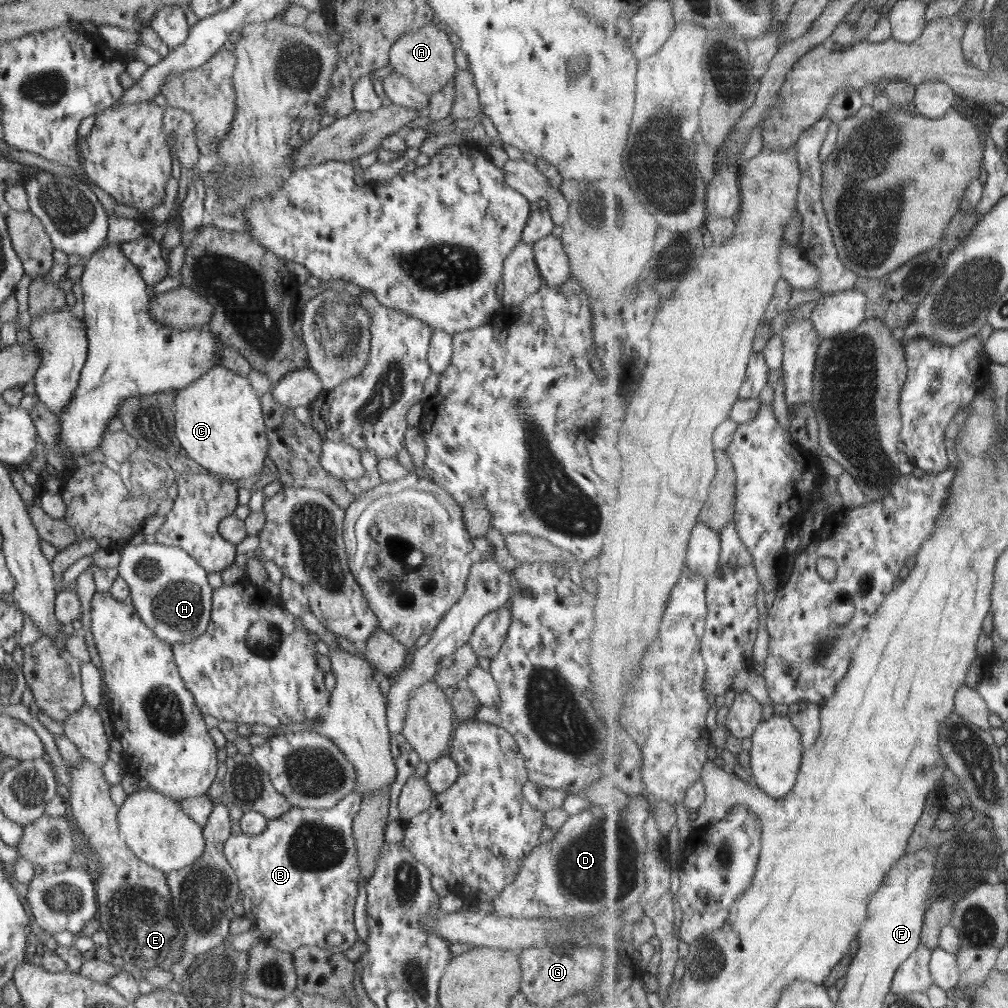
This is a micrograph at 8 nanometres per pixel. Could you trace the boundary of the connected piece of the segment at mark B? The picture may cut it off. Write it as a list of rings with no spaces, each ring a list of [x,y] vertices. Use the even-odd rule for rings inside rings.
[[[356,792],[347,794],[336,803],[336,806],[332,806],[332,809],[326,810],[314,810],[314,809],[300,809],[298,807],[292,807],[283,816],[279,818],[271,819],[267,823],[264,832],[258,835],[248,835],[244,833],[231,835],[227,842],[224,844],[223,854],[230,864],[231,868],[234,869],[237,886],[244,896],[244,914],[243,916],[248,918],[252,922],[252,926],[258,928],[262,933],[263,939],[266,940],[270,946],[282,950],[283,952],[294,952],[296,949],[304,946],[318,946],[329,952],[340,952],[344,953],[350,949],[353,944],[357,941],[356,929],[354,929],[354,904],[358,896],[359,875],[361,874],[360,863],[358,863],[358,851],[356,851],[356,842],[353,836],[353,823],[355,817],[358,815],[361,807],[361,801],[365,798],[360,797]],[[330,932],[340,932],[343,936],[343,942],[338,946],[330,946],[326,941]]]

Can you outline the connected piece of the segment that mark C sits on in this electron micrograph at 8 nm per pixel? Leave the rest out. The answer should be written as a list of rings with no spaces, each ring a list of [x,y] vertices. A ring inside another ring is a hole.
[[[222,365],[214,366],[192,386],[176,392],[175,433],[189,458],[196,461],[200,468],[230,483],[262,477],[267,471],[264,458],[269,442],[261,412],[261,398],[247,377]]]

